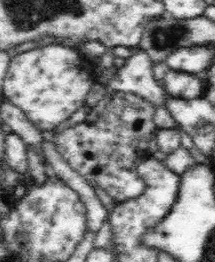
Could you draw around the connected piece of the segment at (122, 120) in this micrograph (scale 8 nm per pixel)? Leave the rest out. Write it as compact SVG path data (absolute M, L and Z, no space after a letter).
M114 90L97 107L90 108L84 121L78 121L73 127L54 135L56 149L90 185L100 185L116 201L138 197L146 189L146 180L137 170L145 157L140 153L122 151L148 149L148 143L158 129L154 121L154 111L155 105L136 93Z

